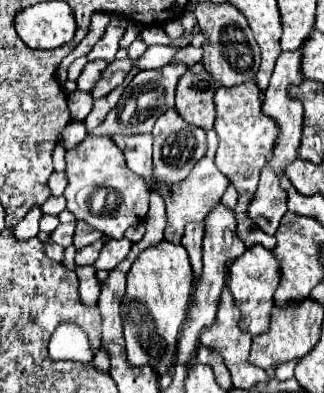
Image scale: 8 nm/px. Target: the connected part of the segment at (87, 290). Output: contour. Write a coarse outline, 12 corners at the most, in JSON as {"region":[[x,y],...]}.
{"region":[[77,267],[79,299],[97,305],[101,283],[95,267]]}

